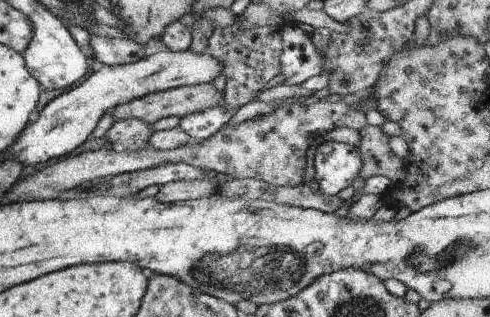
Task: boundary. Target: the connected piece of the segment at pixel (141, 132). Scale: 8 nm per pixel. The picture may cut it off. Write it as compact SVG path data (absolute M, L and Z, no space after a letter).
M128 119L114 121L105 137L115 149L138 152L148 148L148 138L151 134L154 134L154 131L149 123Z

